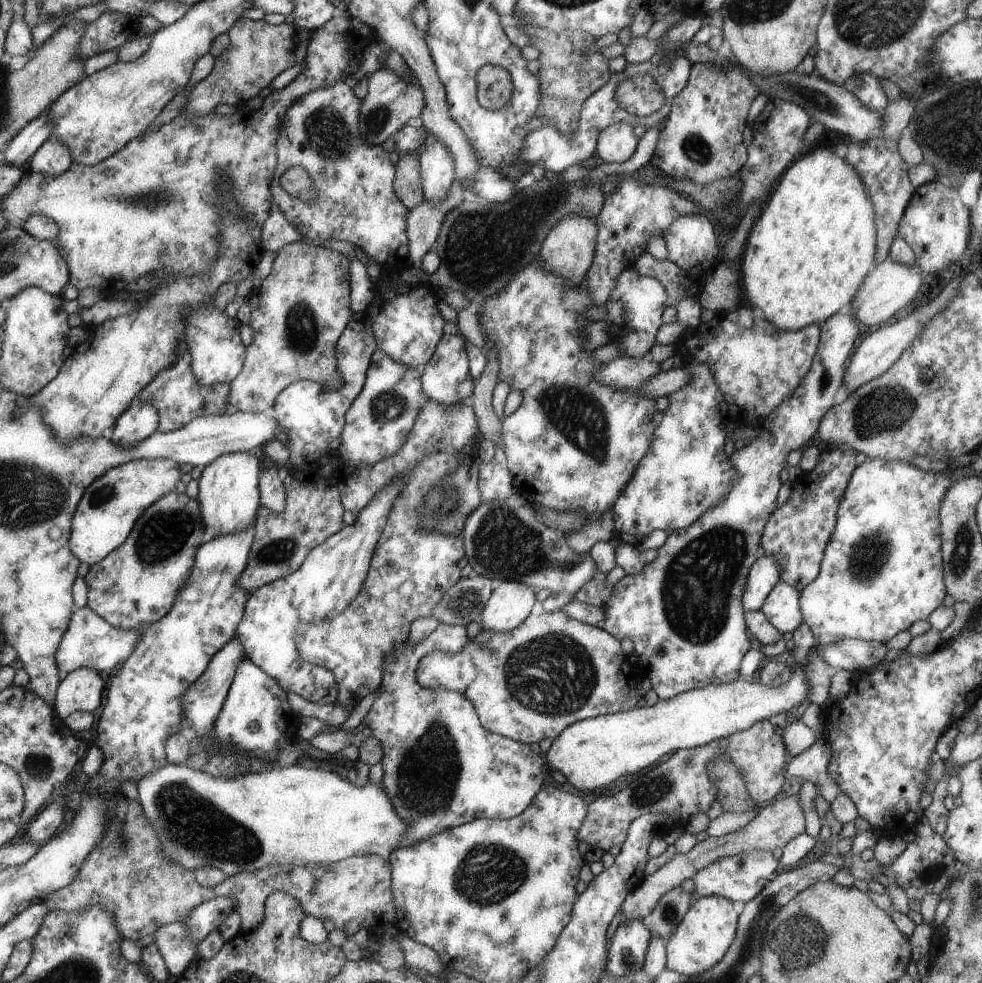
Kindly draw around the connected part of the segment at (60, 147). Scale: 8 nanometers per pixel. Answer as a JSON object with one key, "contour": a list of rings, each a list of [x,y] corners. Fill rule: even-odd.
{"contour":[[[46,139],[28,161],[29,170],[47,175],[59,175],[69,169],[73,163],[73,156],[65,142]]]}

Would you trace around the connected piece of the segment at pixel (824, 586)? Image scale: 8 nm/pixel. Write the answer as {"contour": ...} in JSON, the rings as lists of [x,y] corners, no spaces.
{"contour":[[[864,458],[863,463],[857,466],[857,470],[852,473],[849,486],[845,490],[844,498],[839,506],[837,514],[837,524],[832,540],[824,552],[824,560],[821,562],[821,572],[816,580],[804,590],[800,590],[801,611],[804,622],[810,627],[814,638],[820,647],[825,647],[832,643],[841,641],[844,638],[858,638],[862,640],[878,640],[886,643],[896,634],[906,631],[916,621],[927,619],[938,606],[942,606],[942,600],[946,598],[945,570],[942,570],[942,556],[940,556],[940,510],[945,494],[953,484],[952,480],[957,478],[955,472],[946,471],[937,473],[925,471],[918,465],[913,465],[908,461],[890,461],[886,459]]]}

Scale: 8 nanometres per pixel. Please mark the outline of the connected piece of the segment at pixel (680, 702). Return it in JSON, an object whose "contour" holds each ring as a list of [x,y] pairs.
{"contour":[[[799,667],[797,670],[793,670],[792,678],[790,678],[786,684],[783,684],[778,688],[764,686],[758,681],[746,681],[744,678],[738,678],[736,681],[732,681],[726,684],[709,684],[704,685],[699,689],[686,691],[685,693],[679,694],[676,697],[672,697],[668,701],[659,700],[658,703],[651,707],[648,705],[643,708],[634,707],[629,711],[622,711],[620,713],[614,713],[611,715],[600,715],[599,717],[592,717],[589,719],[584,719],[583,721],[575,722],[573,725],[570,725],[568,729],[562,732],[562,734],[553,739],[552,745],[546,753],[547,766],[549,766],[550,770],[550,778],[553,779],[552,772],[562,772],[570,784],[572,784],[574,788],[578,788],[578,790],[584,790],[584,788],[586,788],[586,792],[594,792],[594,790],[598,790],[598,788],[606,788],[608,784],[612,784],[616,778],[620,778],[620,776],[624,776],[624,774],[626,774],[626,776],[632,776],[632,774],[638,774],[638,772],[646,770],[648,766],[652,766],[656,760],[660,760],[660,758],[662,758],[664,754],[668,754],[668,752],[676,752],[680,749],[699,747],[708,744],[709,742],[726,738],[732,733],[746,730],[749,726],[755,725],[758,721],[770,718],[770,716],[774,716],[776,713],[786,713],[791,708],[797,708],[802,702],[804,702],[806,698],[808,698],[809,688],[810,686],[807,673],[805,672],[804,668]]]}

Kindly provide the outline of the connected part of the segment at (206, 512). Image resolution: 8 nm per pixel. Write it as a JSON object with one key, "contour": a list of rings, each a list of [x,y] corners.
{"contour":[[[256,452],[223,454],[201,469],[200,479],[197,480],[199,492],[196,499],[201,505],[201,517],[205,526],[214,528],[215,536],[218,536],[250,529],[256,524],[261,510],[261,494],[258,494],[260,462]]]}

